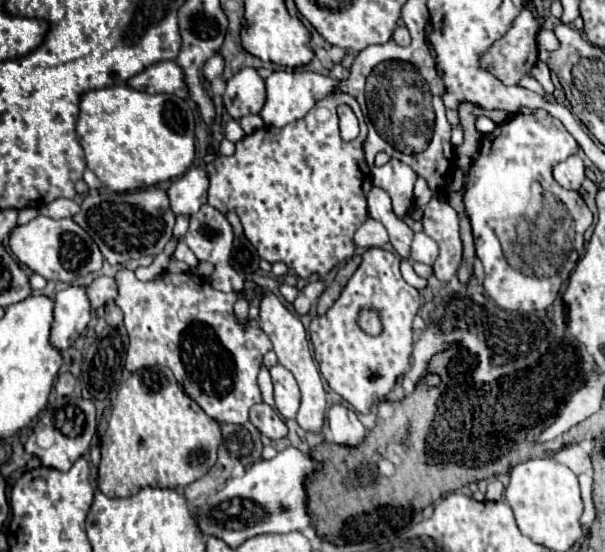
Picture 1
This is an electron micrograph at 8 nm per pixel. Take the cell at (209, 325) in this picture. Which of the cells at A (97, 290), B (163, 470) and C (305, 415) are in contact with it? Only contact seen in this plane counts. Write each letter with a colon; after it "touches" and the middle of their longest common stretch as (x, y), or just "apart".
A: touches (115, 286)
B: touches (182, 387)
C: touches (266, 335)

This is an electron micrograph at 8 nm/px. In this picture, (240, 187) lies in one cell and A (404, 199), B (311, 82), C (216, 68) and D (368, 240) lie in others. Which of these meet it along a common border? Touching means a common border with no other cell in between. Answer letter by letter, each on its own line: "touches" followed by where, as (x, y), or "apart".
A: touches (371, 177)
B: touches (301, 117)
C: apart
D: touches (356, 230)

